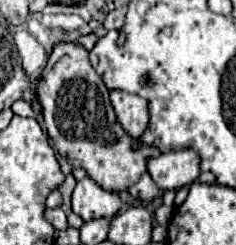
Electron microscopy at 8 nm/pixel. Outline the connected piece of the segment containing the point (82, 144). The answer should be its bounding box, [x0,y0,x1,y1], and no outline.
[38,44,160,190]

